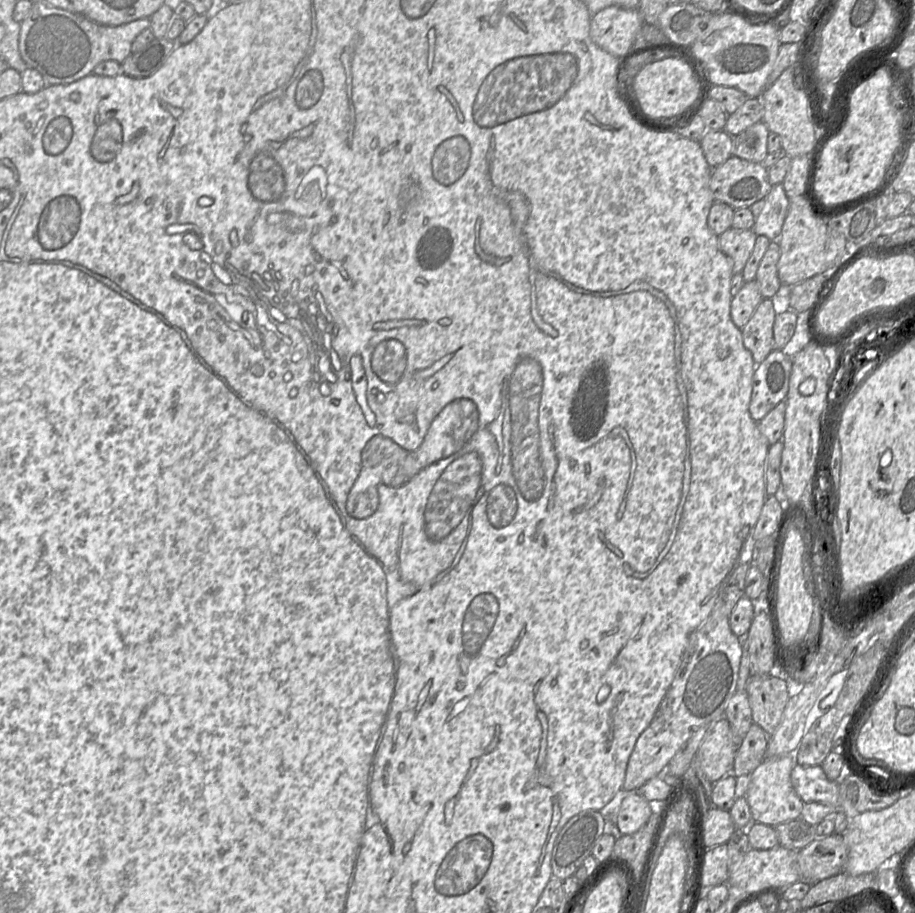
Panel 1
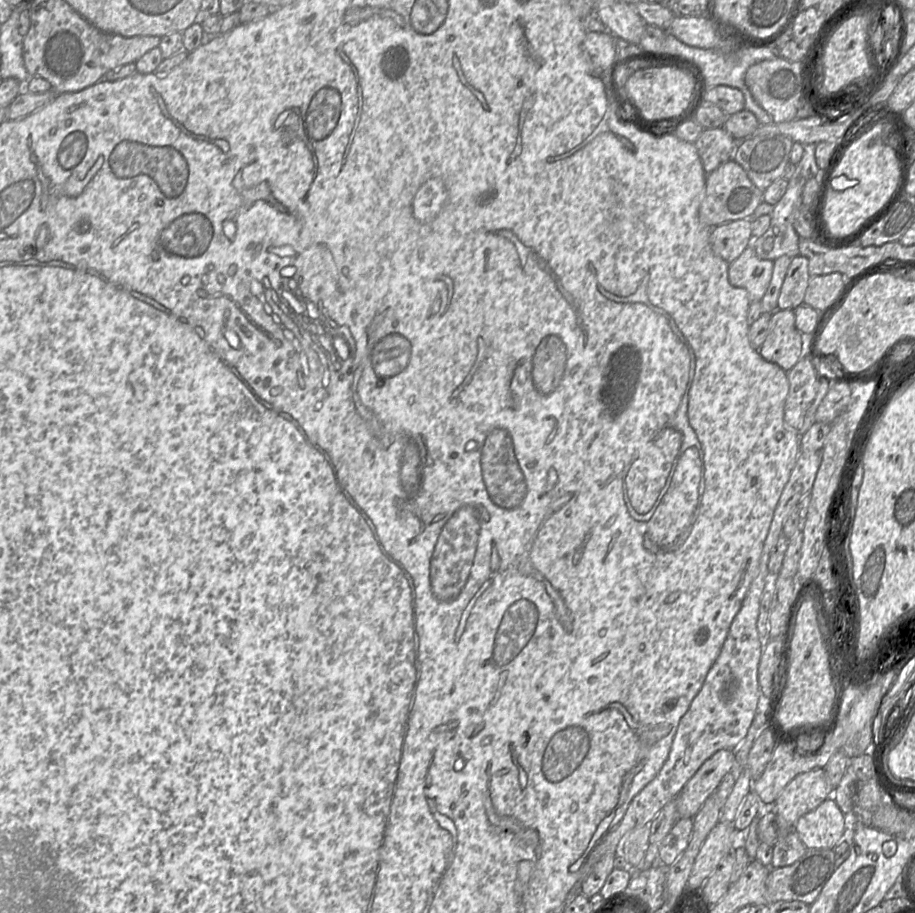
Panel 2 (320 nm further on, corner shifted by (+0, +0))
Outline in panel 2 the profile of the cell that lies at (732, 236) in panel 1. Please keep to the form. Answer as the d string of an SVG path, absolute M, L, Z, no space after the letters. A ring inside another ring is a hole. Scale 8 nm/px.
M746 247L742 254L728 266L728 280L734 287L747 291L751 302L761 301L769 286L773 261L760 259Z

